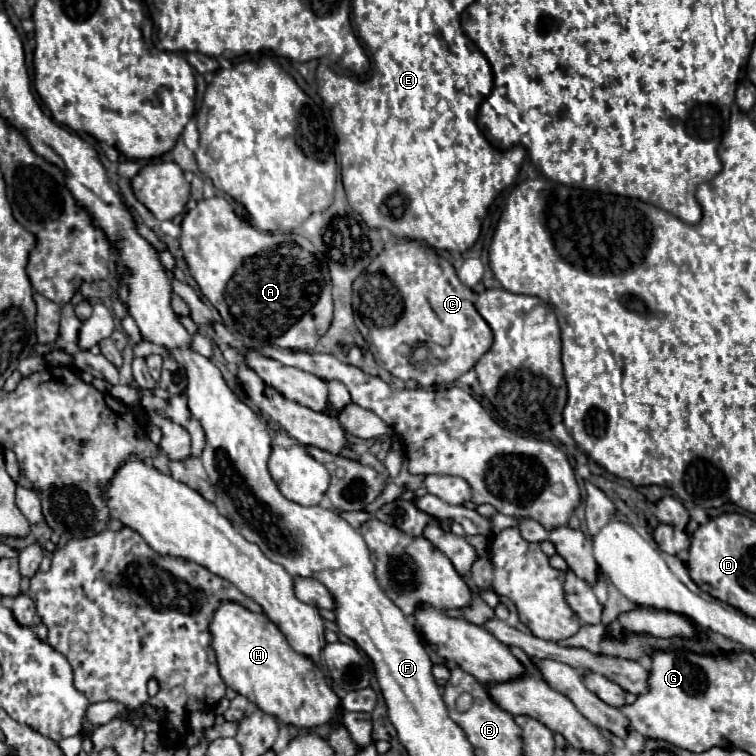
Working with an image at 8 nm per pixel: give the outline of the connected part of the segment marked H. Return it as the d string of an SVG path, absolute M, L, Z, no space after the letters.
M224 602L214 612L210 632L220 676L228 688L258 704L262 712L276 716L282 724L314 728L334 722L340 698L328 684L324 672L312 658L296 652L278 626L264 614L254 614L240 604Z

